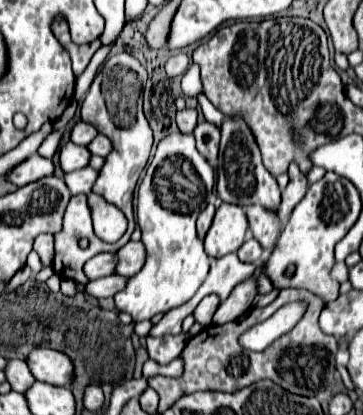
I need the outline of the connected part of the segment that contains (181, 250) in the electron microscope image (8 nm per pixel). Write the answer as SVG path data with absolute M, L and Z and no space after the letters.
M174 132L160 140L156 154L138 190L138 226L146 244L146 264L142 272L128 280L128 286L114 296L116 308L128 312L134 322L152 320L160 312L188 302L206 280L210 258L196 236L196 218L214 192L214 168L196 150L192 134Z

